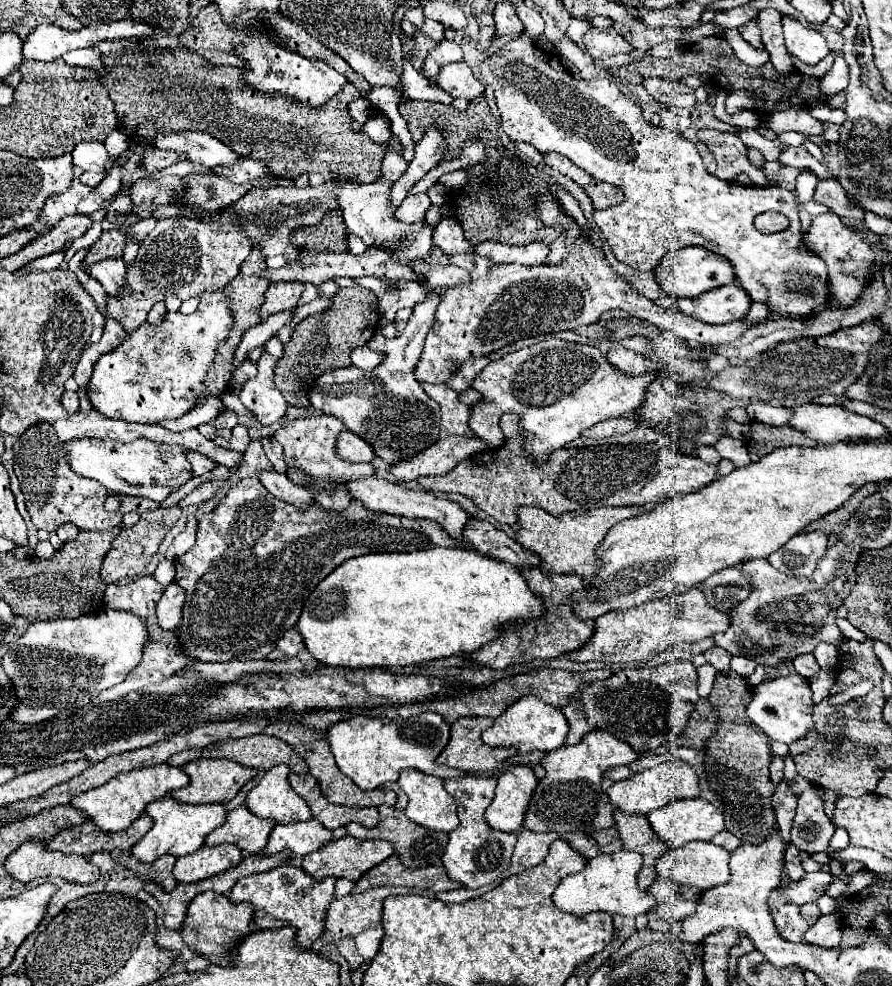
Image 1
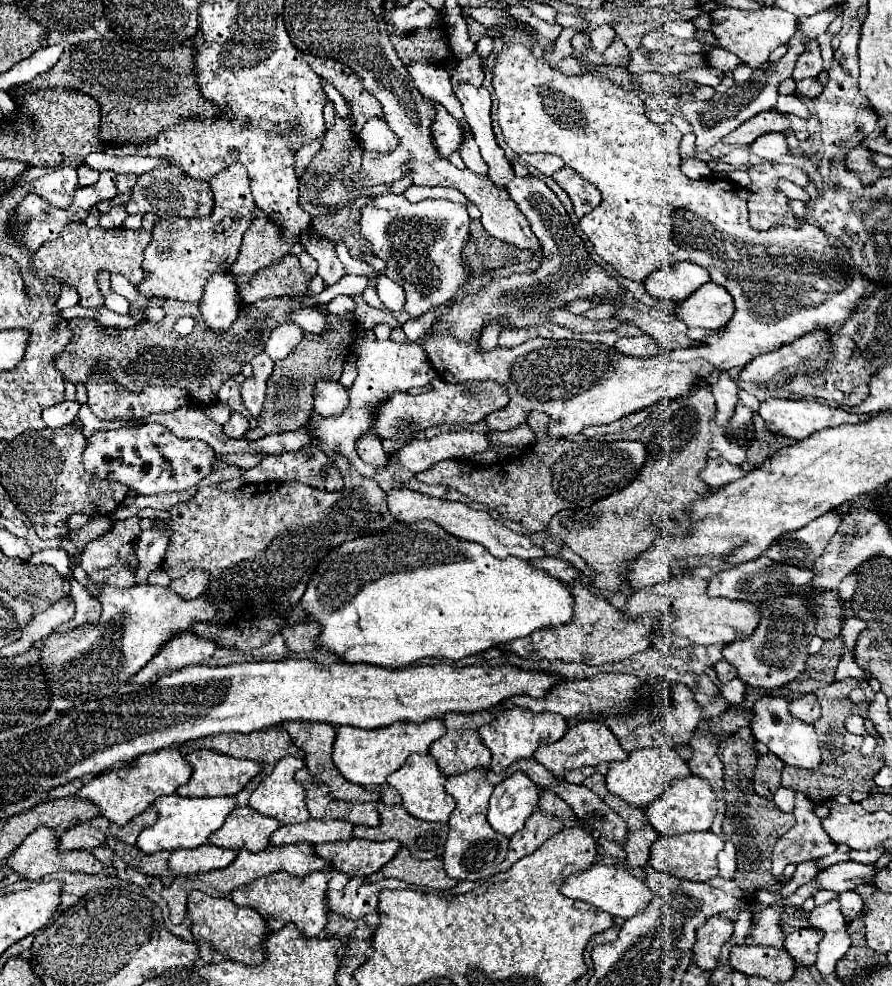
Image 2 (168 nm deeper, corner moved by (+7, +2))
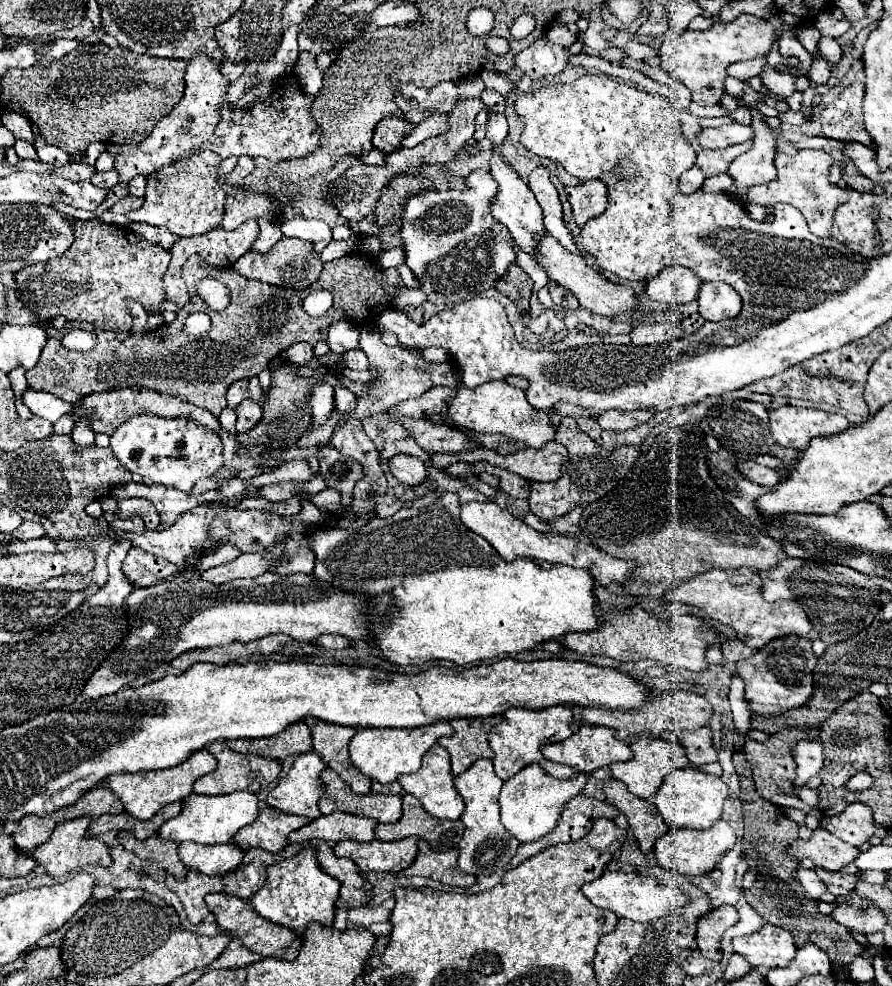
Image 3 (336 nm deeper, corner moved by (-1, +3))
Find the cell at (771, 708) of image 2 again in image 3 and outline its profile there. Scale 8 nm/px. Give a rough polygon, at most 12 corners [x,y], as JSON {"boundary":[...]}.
{"boundary":[[800,740],[794,786],[806,786],[824,766],[824,746]]}

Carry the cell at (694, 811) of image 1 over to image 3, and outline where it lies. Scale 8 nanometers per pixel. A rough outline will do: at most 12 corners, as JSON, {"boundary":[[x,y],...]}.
{"boundary":[[694,766],[654,794],[670,826],[710,828],[728,788]]}

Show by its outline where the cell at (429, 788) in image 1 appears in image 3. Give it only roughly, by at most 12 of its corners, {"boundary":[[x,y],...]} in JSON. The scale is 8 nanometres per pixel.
{"boundary":[[434,744],[398,782],[440,820],[458,820],[450,756]]}

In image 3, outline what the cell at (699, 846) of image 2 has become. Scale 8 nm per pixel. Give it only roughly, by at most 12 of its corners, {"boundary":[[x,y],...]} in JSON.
{"boundary":[[726,820],[708,830],[670,828],[656,862],[704,876],[736,844]]}

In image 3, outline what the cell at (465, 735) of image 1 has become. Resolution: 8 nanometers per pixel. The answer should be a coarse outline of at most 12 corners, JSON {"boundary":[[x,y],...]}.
{"boundary":[[496,718],[450,720],[440,738],[458,776],[478,758],[494,758],[488,730]]}

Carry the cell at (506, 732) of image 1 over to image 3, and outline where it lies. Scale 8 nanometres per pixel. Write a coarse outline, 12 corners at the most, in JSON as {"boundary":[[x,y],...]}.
{"boundary":[[568,706],[508,708],[488,732],[496,776],[508,780],[532,762],[570,778],[540,746],[572,736]]}

